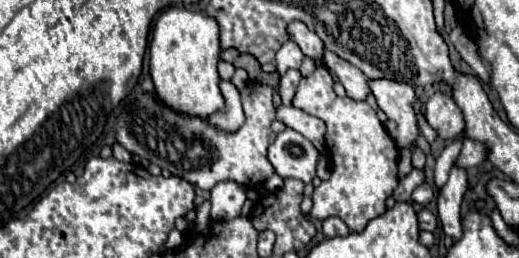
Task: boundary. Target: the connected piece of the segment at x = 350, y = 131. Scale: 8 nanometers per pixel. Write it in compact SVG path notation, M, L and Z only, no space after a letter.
M319 67L309 77L303 77L293 107L319 117L327 125L325 143L331 153L331 175L321 181L313 193L313 219L327 219L331 215L341 217L351 231L361 231L369 219L385 211L385 199L399 183L397 159L399 151L395 141L385 131L377 113L365 101L353 101L349 97L337 97L333 91L333 77L327 69Z

